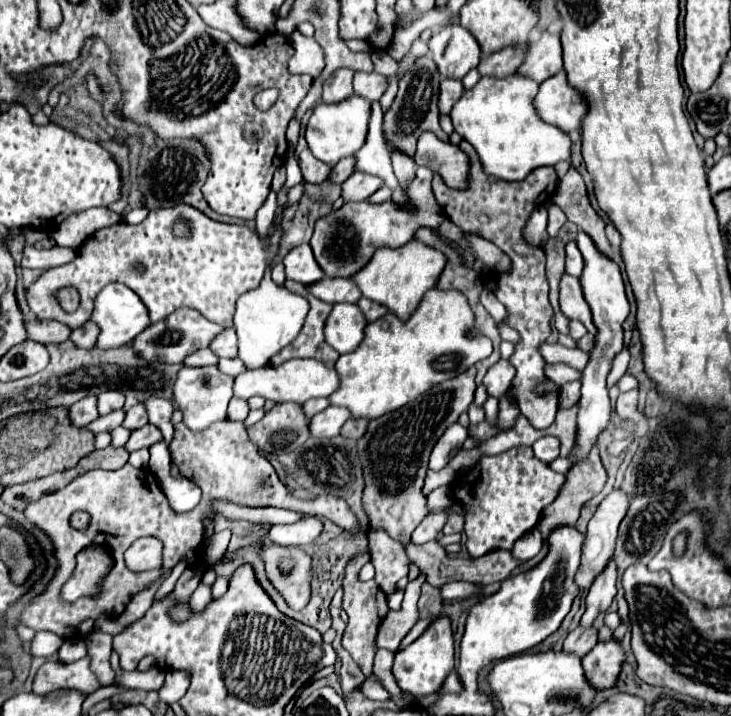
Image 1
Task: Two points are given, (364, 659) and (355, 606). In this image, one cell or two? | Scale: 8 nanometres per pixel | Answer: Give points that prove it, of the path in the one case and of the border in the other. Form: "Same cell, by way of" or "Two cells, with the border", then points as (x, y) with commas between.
Same cell, by way of (365, 634)

